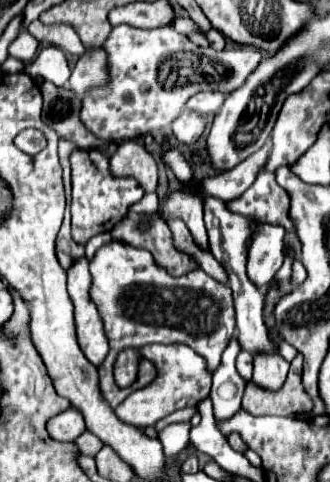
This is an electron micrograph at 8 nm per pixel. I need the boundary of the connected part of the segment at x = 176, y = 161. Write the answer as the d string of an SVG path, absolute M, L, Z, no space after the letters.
M167 149L165 153L163 153L163 159L165 159L165 163L173 169L173 173L181 179L181 181L189 181L191 179L191 165L189 165L189 161L179 153L179 151L175 151L175 149Z

